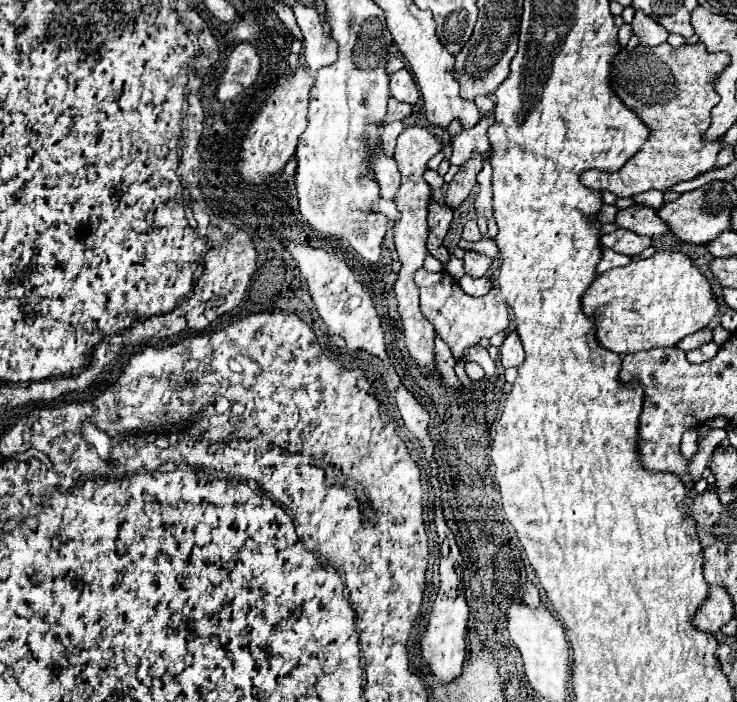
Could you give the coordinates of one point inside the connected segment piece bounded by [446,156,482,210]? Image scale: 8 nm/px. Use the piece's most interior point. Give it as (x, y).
(463, 184)

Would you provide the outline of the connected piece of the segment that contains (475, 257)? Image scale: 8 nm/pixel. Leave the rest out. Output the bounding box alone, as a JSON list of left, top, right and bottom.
[464,250,492,278]

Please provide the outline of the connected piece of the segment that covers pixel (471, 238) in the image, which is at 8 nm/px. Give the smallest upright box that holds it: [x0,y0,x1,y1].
[462,220,482,242]

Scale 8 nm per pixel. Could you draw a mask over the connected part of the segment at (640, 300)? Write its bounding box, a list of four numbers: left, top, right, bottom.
[582,250,718,354]

